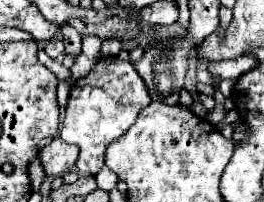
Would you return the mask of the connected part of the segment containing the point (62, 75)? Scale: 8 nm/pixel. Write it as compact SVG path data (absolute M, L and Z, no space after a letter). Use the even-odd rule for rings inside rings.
M39 49L39 53L37 53L37 57L39 57L39 61L47 67L47 69L51 69L55 75L57 75L57 79L59 81L67 81L69 77L71 77L71 71L69 69L65 69L61 63L57 63L57 61L53 61L51 57L47 57L45 55L45 51L43 49Z

